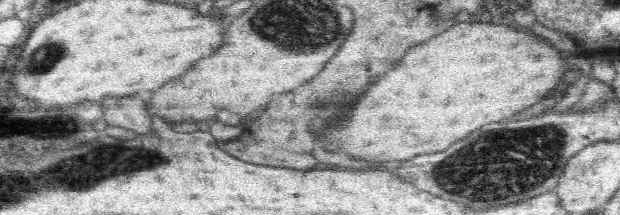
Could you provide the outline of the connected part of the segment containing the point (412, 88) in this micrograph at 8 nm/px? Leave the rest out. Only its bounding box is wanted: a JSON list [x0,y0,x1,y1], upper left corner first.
[312,19,567,162]

